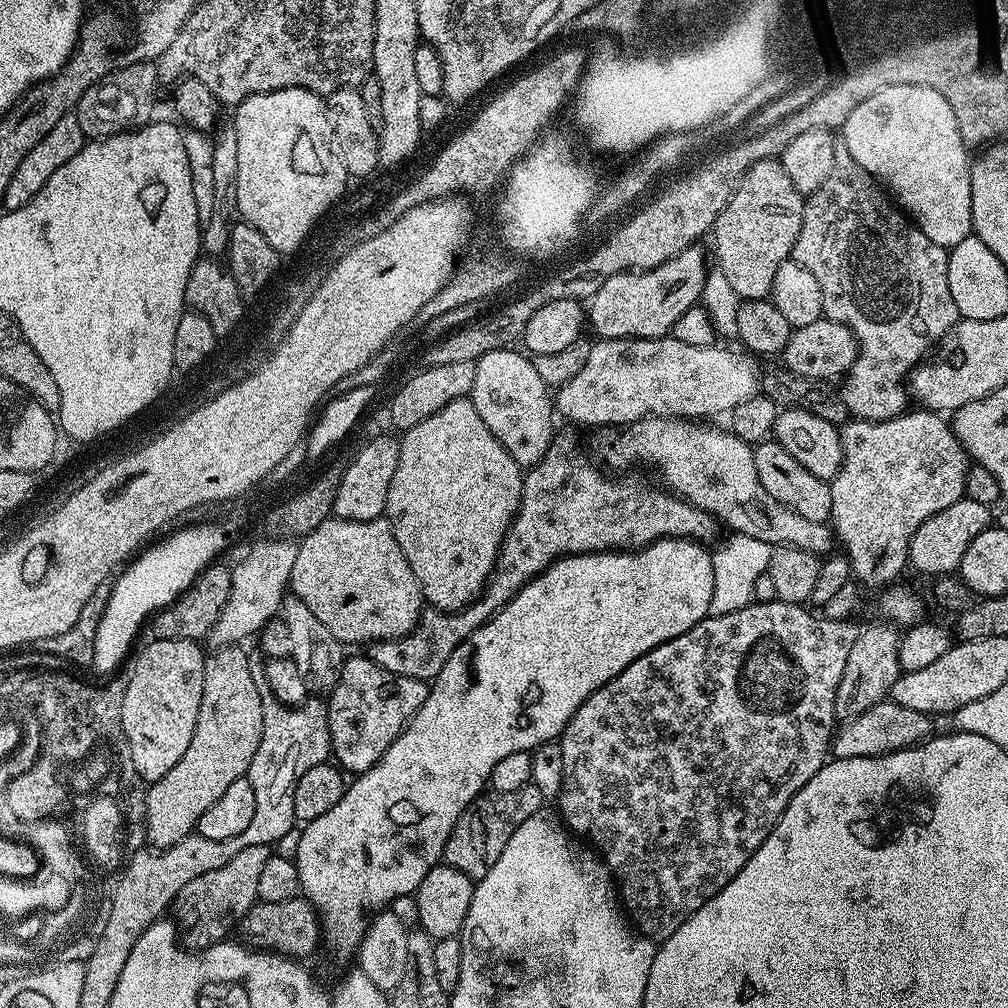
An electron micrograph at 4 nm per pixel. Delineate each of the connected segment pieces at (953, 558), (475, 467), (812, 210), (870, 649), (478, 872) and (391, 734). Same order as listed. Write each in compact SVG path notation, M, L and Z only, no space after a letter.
M967 498L954 502L954 506L946 506L946 510L938 510L918 530L914 530L914 538L910 538L908 547L908 563L914 569L925 572L928 578L939 578L955 573L962 562L962 554L966 554L966 546L982 534L993 523L994 512L989 505L974 502Z
M471 398L442 406L418 426L407 429L399 442L398 470L390 478L384 516L394 530L394 538L398 538L398 546L402 546L402 554L406 554L406 562L410 562L410 570L414 570L414 578L418 578L425 601L444 612L456 612L479 598L488 575L496 567L504 536L520 510L524 472L506 454L502 442L486 430L486 422L474 410Z
M843 146L837 147L834 162L836 165L830 178L807 197L791 259L814 274L822 289L824 316L845 324L860 344L860 354L852 369L844 373L844 385L840 384L838 388L849 413L857 420L889 420L902 415L909 407L906 381L912 369L961 319L947 281L949 249L938 246L938 242L930 242L930 238L926 238L926 234L922 234L922 230L893 203L878 181L850 158Z
M879 623L868 624L865 628L863 625L856 633L850 658L846 658L846 670L842 670L842 682L838 682L838 694L834 694L837 721L852 720L880 703L891 693L894 682L902 674L898 662L901 633L891 623Z
M533 784L505 792L485 791L458 818L444 847L443 863L462 870L462 874L466 874L474 882L482 879L490 866L494 866L494 862L502 858L502 850L506 850L506 842L510 842L510 834L514 834L514 830L518 830L518 826L522 826L526 818L541 811L545 804L544 796L538 794L538 786Z
M367 654L349 655L338 674L338 682L326 696L335 763L348 774L370 770L386 754L394 738L408 727L422 702L426 702L428 689L425 681L392 674L376 665Z

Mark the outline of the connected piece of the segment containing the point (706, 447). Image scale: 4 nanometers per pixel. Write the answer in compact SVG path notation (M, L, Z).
M647 416L646 419L636 420L632 424L612 426L601 431L596 452L612 468L632 468L635 464L649 464L650 467L656 468L657 474L664 479L662 484L667 491L687 500L695 508L715 516L721 525L728 527L729 524L733 533L758 538L758 542L773 546L797 548L821 558L827 557L833 551L832 544L834 545L834 529L831 523L810 522L810 518L802 518L802 514L790 510L790 506L782 506L782 502L771 496L758 478L758 466L754 466L753 445L736 436L733 431L723 432L712 424L715 423L701 422L696 418Z

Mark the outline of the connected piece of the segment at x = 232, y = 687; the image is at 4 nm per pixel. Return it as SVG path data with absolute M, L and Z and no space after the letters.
M226 644L205 655L202 706L190 746L174 762L174 770L147 785L145 810L159 849L196 832L198 818L222 798L230 782L247 776L258 742L262 742L262 698L258 686L254 686L249 653L242 649L240 644Z

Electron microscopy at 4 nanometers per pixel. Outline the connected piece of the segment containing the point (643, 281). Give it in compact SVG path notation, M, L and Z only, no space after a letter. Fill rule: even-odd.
M693 246L653 268L614 274L602 282L587 305L587 323L602 340L667 336L687 311L701 303L709 271L703 250Z

